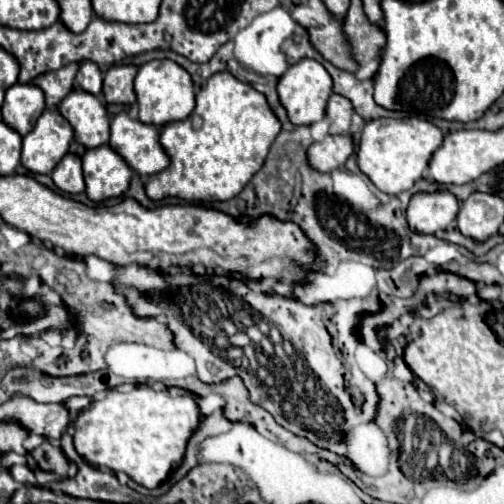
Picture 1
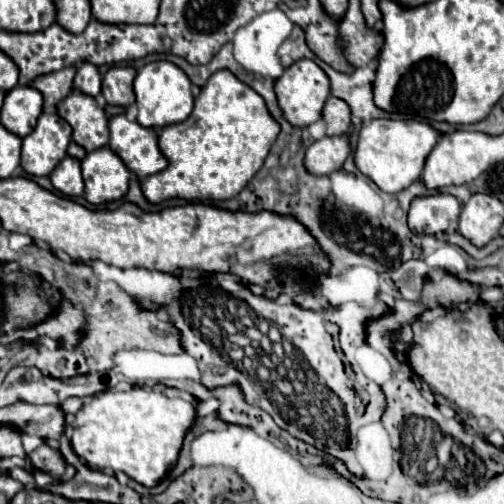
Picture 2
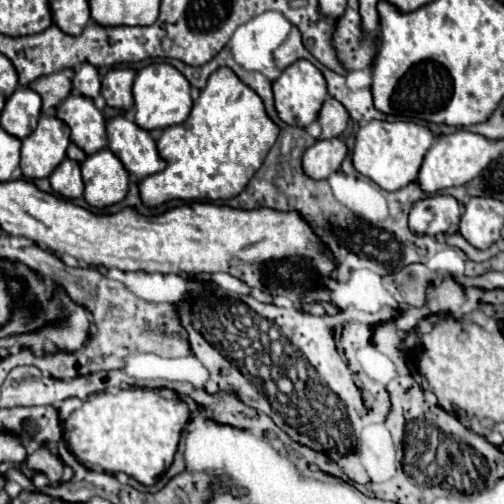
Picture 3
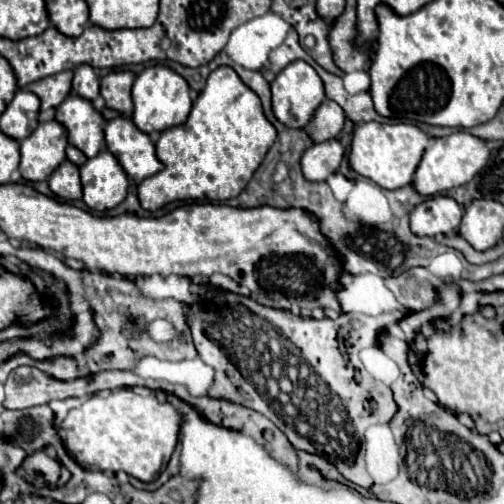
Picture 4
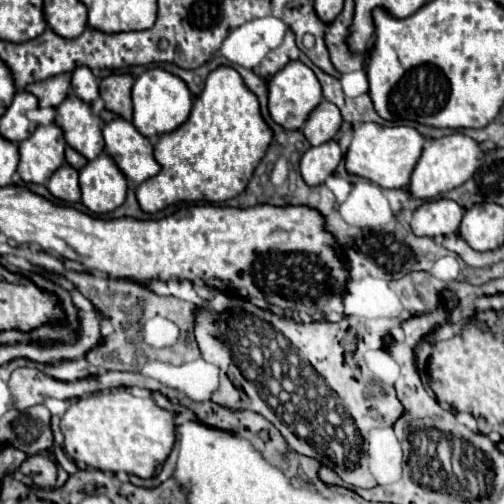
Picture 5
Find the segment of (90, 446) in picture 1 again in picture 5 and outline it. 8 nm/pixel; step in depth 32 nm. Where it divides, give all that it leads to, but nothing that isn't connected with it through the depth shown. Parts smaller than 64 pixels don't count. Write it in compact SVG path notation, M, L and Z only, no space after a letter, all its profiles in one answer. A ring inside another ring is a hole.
M120 387L95 392L76 404L72 404L60 418L60 430L64 434L64 450L74 462L84 462L96 470L124 470L140 478L150 478L156 474L160 464L166 460L174 446L174 412L162 410L154 404L152 398L138 398L131 394L128 387Z

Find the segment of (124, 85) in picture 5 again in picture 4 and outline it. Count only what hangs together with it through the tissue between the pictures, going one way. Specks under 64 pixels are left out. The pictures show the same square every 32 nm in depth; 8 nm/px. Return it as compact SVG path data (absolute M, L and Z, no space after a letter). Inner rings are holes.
M110 72L100 80L100 96L106 100L106 106L126 118L132 116L132 82L132 72Z

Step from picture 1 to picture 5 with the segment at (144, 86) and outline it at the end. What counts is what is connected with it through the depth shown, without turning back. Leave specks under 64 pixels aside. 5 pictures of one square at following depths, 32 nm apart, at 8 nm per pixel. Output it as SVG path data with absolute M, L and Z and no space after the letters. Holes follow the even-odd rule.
M150 68L134 82L132 104L134 104L132 124L142 136L152 138L160 134L170 134L188 120L188 114L192 110L192 94L178 76L172 76L162 68Z

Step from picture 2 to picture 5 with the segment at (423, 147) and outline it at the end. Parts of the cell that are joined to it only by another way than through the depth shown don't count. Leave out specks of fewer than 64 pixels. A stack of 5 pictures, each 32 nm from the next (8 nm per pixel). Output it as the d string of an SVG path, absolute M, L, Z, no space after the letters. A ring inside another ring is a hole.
M374 122L368 124L358 124L354 126L354 136L348 152L344 154L346 162L346 172L372 180L374 184L382 188L406 188L412 168L416 160L420 158L420 152L426 144L426 138L416 132L410 126L380 126Z

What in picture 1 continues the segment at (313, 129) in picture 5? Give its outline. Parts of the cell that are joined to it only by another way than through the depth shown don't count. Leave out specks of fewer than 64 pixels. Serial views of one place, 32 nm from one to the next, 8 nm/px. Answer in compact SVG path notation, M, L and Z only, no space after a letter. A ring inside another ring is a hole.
M332 94L328 104L326 104L326 118L332 120L330 124L330 134L348 134L350 124L352 124L352 104L338 94Z

